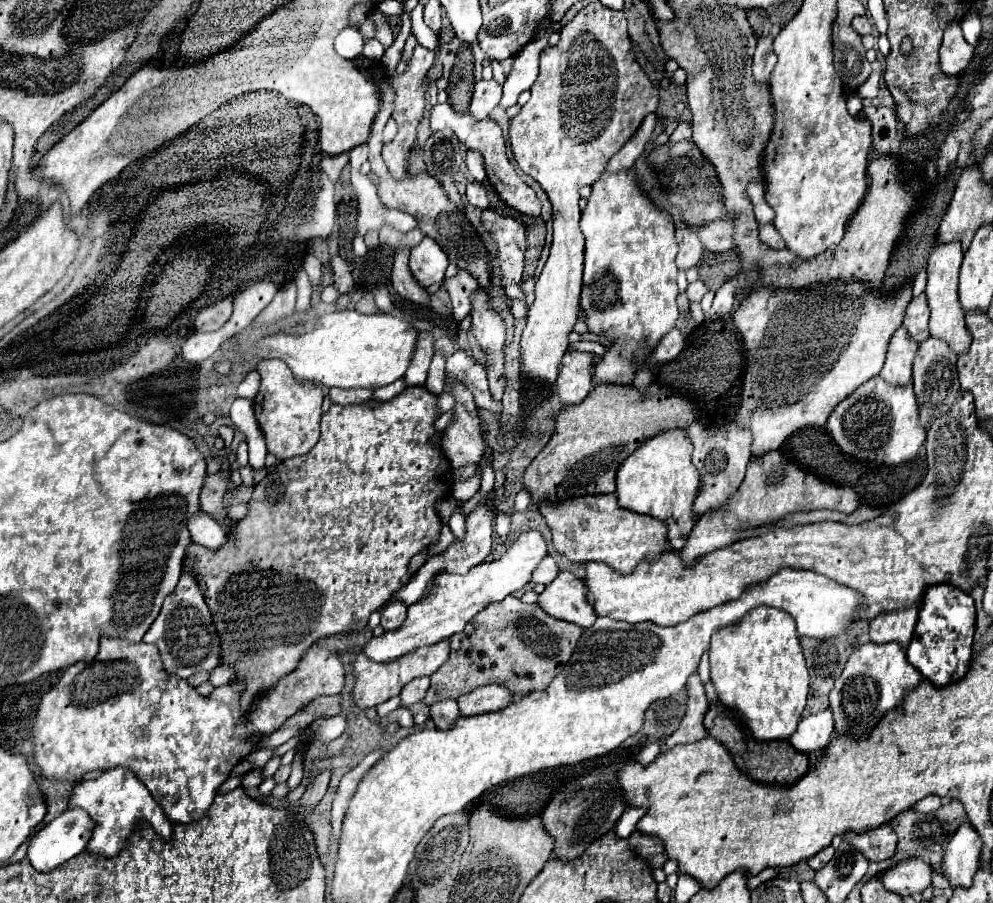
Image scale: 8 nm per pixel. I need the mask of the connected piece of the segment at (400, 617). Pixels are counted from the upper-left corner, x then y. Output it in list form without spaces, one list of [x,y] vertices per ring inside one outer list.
[[[390,603],[390,605],[386,605],[382,609],[382,627],[384,627],[384,631],[398,629],[398,625],[402,625],[402,621],[406,619],[406,611],[408,611],[406,603]]]

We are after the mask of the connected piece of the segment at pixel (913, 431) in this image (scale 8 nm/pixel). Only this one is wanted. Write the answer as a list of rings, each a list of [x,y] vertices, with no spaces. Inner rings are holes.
[[[880,375],[868,379],[840,401],[834,407],[826,429],[844,453],[874,465],[898,465],[910,461],[926,441],[926,427],[920,425],[912,383],[892,385]]]

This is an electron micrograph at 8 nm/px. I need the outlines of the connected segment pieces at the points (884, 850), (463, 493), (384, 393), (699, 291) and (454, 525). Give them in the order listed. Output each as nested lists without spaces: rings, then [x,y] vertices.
[[[888,823],[878,829],[868,831],[868,833],[860,833],[860,835],[850,833],[844,837],[854,841],[854,845],[858,845],[858,849],[862,849],[862,853],[866,853],[866,859],[876,861],[876,863],[894,857],[894,851],[898,845],[898,837]]]
[[[478,466],[474,477],[467,481],[454,482],[454,485],[452,486],[452,491],[450,491],[450,495],[455,500],[468,501],[477,493],[478,489],[480,489],[481,487],[481,474],[482,469],[480,466]]]
[[[398,379],[396,383],[390,383],[390,385],[384,385],[384,387],[378,387],[376,391],[374,391],[374,399],[378,399],[378,401],[388,401],[396,395],[402,393],[406,389],[406,383],[404,383],[404,379]]]
[[[698,279],[696,283],[690,283],[688,285],[688,289],[686,289],[686,293],[688,293],[688,299],[690,301],[700,301],[702,297],[704,297],[704,293],[706,293],[708,289],[706,289],[706,285]]]
[[[456,507],[454,515],[450,519],[450,529],[456,535],[456,539],[464,541],[464,537],[466,537],[466,521],[464,521],[464,515],[462,515],[462,507]]]

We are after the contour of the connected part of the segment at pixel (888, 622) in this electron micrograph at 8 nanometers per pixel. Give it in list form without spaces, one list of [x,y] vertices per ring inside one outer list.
[[[912,605],[908,609],[896,609],[890,613],[880,613],[870,621],[870,639],[874,643],[884,641],[898,641],[900,645],[908,645],[914,627],[918,621],[918,605]]]

